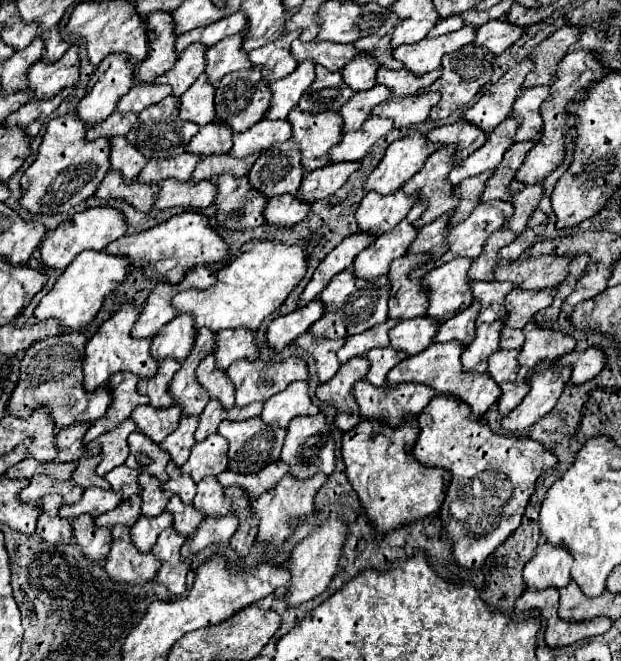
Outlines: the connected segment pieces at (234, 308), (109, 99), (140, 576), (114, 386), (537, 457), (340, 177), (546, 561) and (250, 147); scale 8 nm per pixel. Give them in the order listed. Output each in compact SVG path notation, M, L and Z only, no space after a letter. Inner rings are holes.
M272 241L250 243L254 247L242 249L228 265L218 271L218 281L208 289L182 291L172 299L176 313L190 313L196 329L210 329L218 333L222 329L248 329L256 333L268 315L274 315L288 293L298 285L306 273L306 249L298 245L282 245Z
M108 55L94 71L84 99L76 107L76 117L94 127L102 123L114 109L116 101L134 85L134 65L122 55Z
M116 525L112 529L112 549L104 561L104 571L114 583L148 583L154 579L160 559L152 553L140 553L130 543L130 529Z
M130 373L112 375L112 379L108 381L112 403L110 403L106 415L90 425L90 429L84 435L84 445L94 441L96 437L100 437L104 431L112 431L112 427L118 427L124 419L130 417L130 413L138 405L148 403L148 397L140 395L136 391L136 383L138 383L136 375L130 375Z
M438 395L434 397L424 411L418 415L418 439L414 447L410 449L410 455L416 457L426 467L440 467L450 471L452 485L448 487L448 497L444 499L438 517L444 523L444 535L452 543L452 557L460 567L472 569L482 567L484 561L520 527L524 509L528 505L530 495L534 493L536 479L552 469L558 461L554 455L550 455L540 443L532 439L520 439L520 437L506 437L492 433L484 419L470 421L470 407L466 407L462 401Z
M334 163L334 165L326 165L322 169L314 169L306 173L296 193L296 199L302 199L302 203L314 203L318 199L330 197L334 191L338 191L346 183L346 179L358 167L360 163Z
M544 539L538 543L536 555L524 567L524 583L530 589L562 589L570 583L572 555L560 547L550 545Z
M260 119L256 125L252 125L248 131L234 135L234 147L232 157L244 159L252 153L266 151L272 143L284 143L292 135L292 127L288 121L270 121Z

